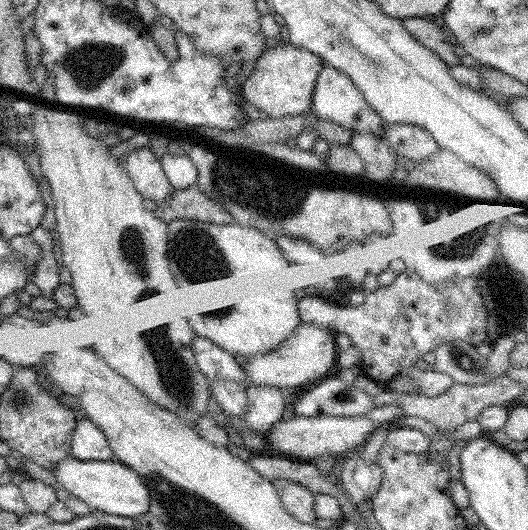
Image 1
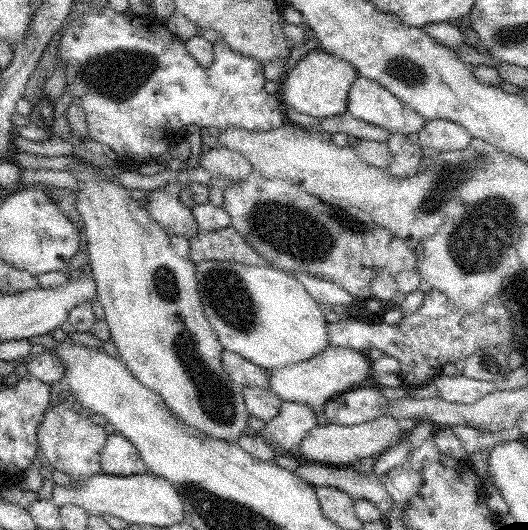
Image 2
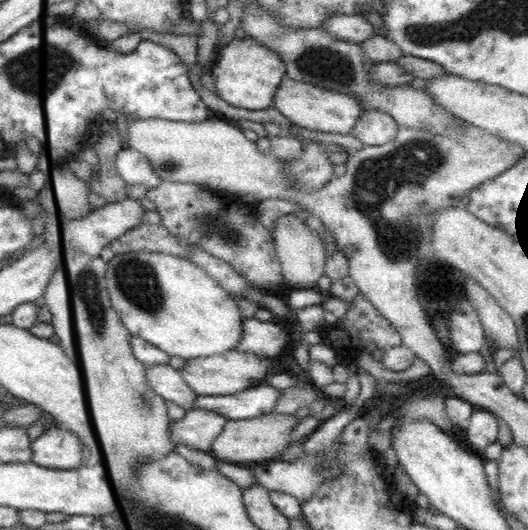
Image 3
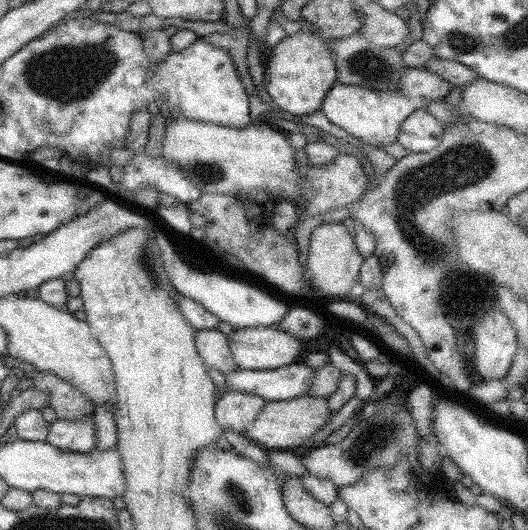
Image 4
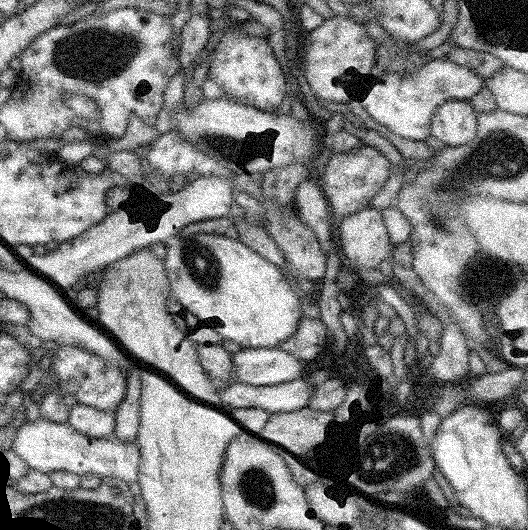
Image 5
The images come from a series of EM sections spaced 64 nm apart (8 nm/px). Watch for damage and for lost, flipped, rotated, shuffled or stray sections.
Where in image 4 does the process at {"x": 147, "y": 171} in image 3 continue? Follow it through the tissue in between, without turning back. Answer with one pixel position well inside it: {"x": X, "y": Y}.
{"x": 164, "y": 176}

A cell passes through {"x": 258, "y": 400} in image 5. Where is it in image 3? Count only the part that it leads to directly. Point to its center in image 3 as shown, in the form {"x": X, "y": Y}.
{"x": 257, "y": 400}

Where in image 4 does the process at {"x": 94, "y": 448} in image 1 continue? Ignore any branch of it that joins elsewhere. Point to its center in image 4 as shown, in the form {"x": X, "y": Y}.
{"x": 72, "y": 435}

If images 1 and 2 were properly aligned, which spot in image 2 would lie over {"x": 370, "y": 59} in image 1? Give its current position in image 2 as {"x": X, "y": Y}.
{"x": 399, "y": 66}

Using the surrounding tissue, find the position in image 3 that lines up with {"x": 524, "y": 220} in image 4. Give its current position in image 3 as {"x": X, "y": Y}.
{"x": 485, "y": 211}

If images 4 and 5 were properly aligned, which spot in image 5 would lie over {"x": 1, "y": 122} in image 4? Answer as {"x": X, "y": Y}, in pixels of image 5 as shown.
{"x": 34, "y": 99}

